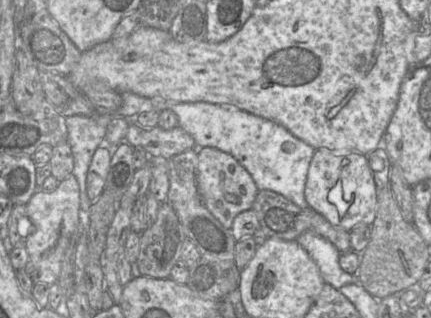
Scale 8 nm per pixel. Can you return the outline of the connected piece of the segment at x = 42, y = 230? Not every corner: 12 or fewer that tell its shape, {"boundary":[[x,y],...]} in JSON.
{"boundary":[[71,174],[26,204],[33,283],[58,282],[79,234],[80,187]]}

